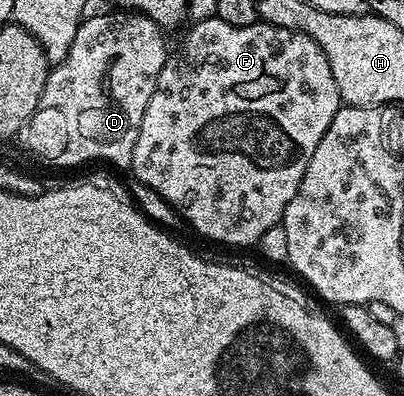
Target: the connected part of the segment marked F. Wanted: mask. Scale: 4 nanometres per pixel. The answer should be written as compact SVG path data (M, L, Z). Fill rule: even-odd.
M210 16L195 23L186 32L174 58L173 55L166 57L165 67L163 72L159 72L159 80L151 96L151 104L147 104L147 112L143 112L139 140L135 140L131 173L147 189L154 190L175 213L182 214L203 237L210 238L213 242L222 242L225 246L249 246L252 242L254 245L260 243L267 228L278 225L284 219L287 204L291 204L291 196L295 196L303 180L303 172L307 172L307 164L311 164L311 156L315 156L315 148L319 148L319 140L323 140L323 132L331 128L331 120L335 120L335 112L342 105L331 64L327 64L323 48L319 48L319 44L311 40L311 36L307 36L302 30L279 28L260 20L250 26L236 26L227 24L227 20L222 18Z

